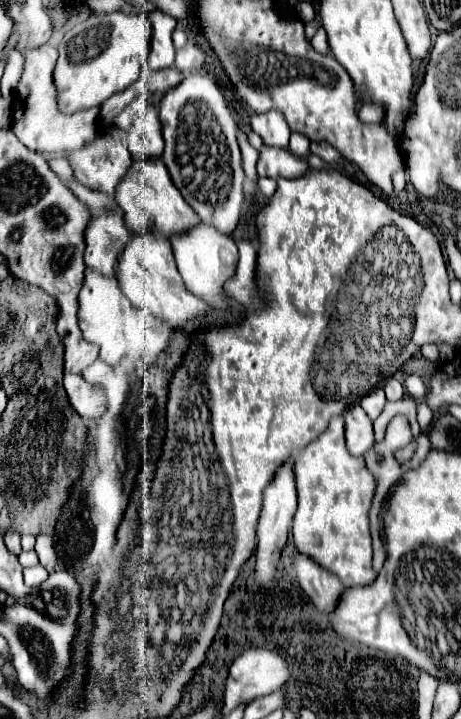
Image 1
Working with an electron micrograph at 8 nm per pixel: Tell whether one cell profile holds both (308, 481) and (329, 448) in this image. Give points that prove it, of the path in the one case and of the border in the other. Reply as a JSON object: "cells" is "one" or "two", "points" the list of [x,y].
{"cells":"one","points":[[318,467]]}

